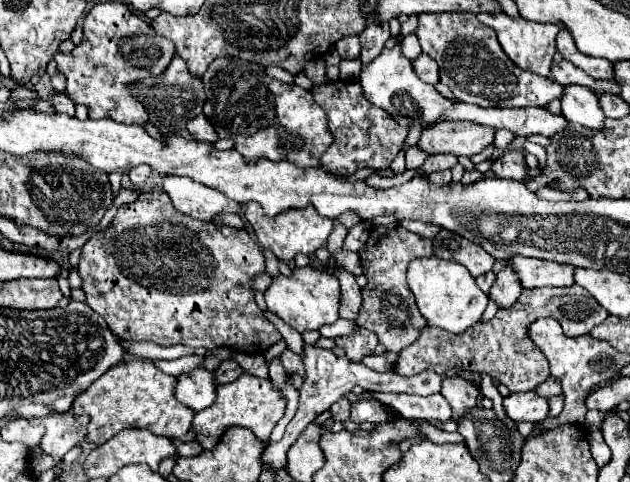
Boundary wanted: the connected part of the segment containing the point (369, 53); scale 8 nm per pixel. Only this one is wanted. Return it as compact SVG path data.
M370 21L366 25L366 29L360 33L360 43L362 43L360 59L362 59L362 63L370 63L370 59L376 59L376 55L380 55L380 51L384 49L384 43L388 37L390 37L388 23Z

